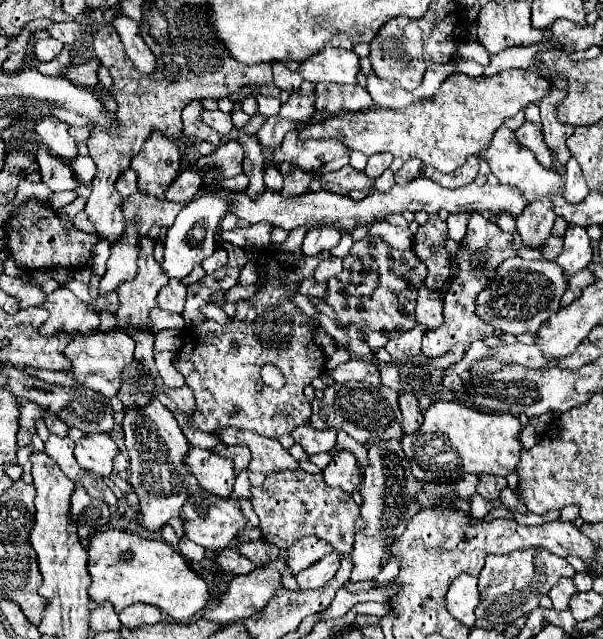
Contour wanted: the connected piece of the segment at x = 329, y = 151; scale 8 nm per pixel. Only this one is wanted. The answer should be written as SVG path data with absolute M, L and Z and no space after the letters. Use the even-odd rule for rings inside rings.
M297 130L286 134L281 144L272 155L272 162L280 164L282 162L299 165L305 171L319 171L321 165L347 155L347 147L343 145L341 139L307 139L299 141Z

